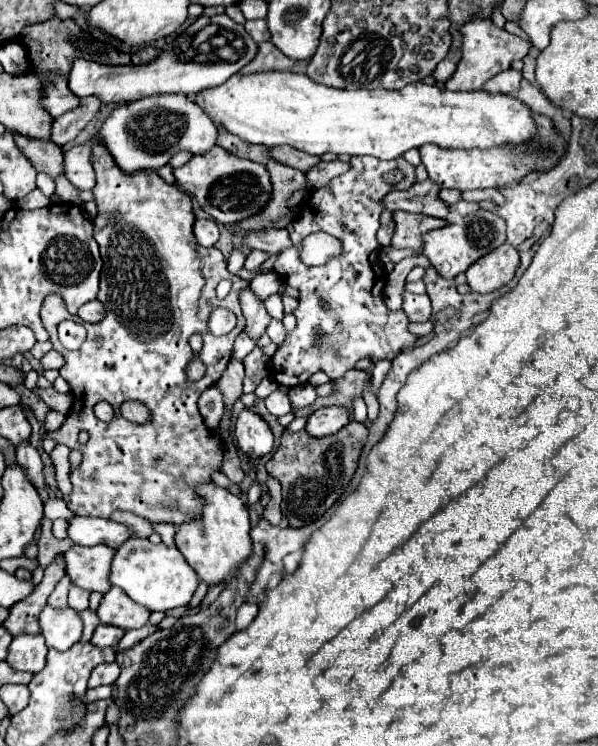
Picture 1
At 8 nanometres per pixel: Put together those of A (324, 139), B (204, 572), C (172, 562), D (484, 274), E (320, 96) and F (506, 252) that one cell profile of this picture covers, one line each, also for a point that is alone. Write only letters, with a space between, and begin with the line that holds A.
A E
B
C
D F

